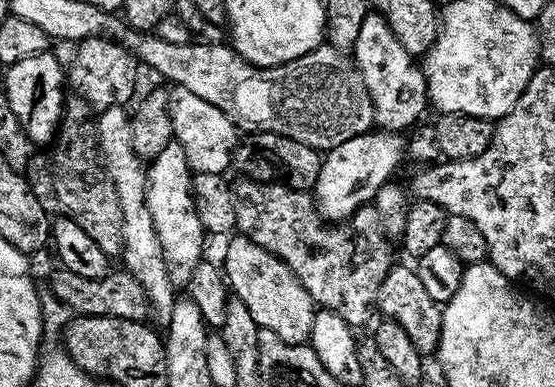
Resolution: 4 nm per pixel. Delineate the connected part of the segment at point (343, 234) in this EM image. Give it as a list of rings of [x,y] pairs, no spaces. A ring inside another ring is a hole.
[[[244,178],[241,181],[241,184],[237,183],[234,188],[236,226],[239,235],[245,236],[252,244],[262,246],[270,254],[286,262],[288,269],[300,279],[304,289],[311,294],[313,301],[321,309],[338,313],[341,318],[353,326],[366,323],[372,308],[374,312],[382,282],[394,266],[393,245],[384,238],[367,240],[364,236],[351,236],[344,226],[329,226],[316,211],[313,197],[307,191],[290,188],[284,182],[269,182],[251,178]]]

